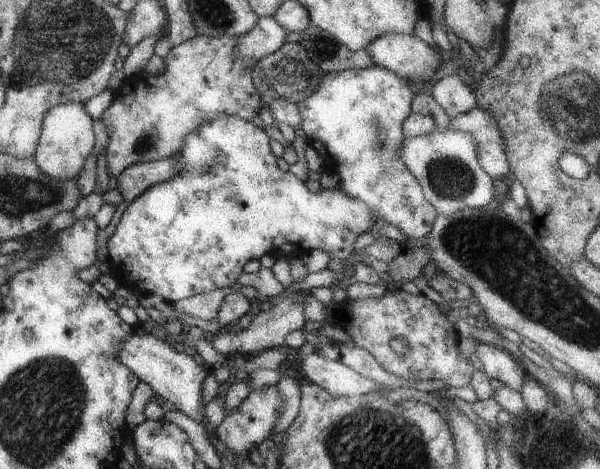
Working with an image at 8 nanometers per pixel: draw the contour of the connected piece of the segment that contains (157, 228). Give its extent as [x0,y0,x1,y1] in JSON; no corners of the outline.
[107,116,374,305]

